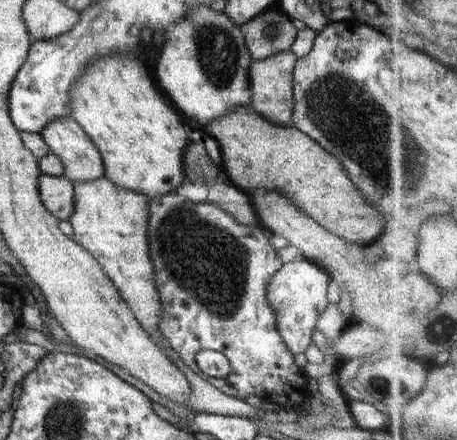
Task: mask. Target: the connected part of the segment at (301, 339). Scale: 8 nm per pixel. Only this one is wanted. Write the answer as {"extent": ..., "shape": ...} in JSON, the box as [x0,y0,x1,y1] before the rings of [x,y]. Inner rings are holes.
{"extent":[267,257,331,355],"shape":[[[298,257],[283,264],[268,284],[267,298],[276,312],[276,329],[294,355],[306,353],[313,343],[311,337],[317,329],[316,322],[329,302],[327,287],[330,280],[331,275],[323,267],[309,259]]]}

